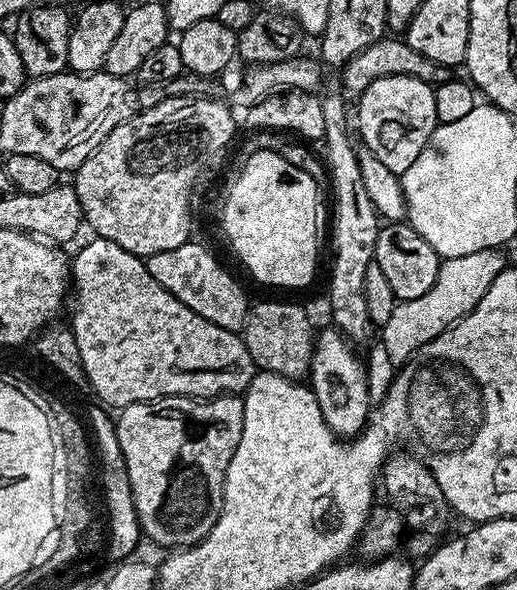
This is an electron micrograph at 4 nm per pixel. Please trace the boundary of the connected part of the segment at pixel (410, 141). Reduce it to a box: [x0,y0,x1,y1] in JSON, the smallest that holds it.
[357,76,439,170]

